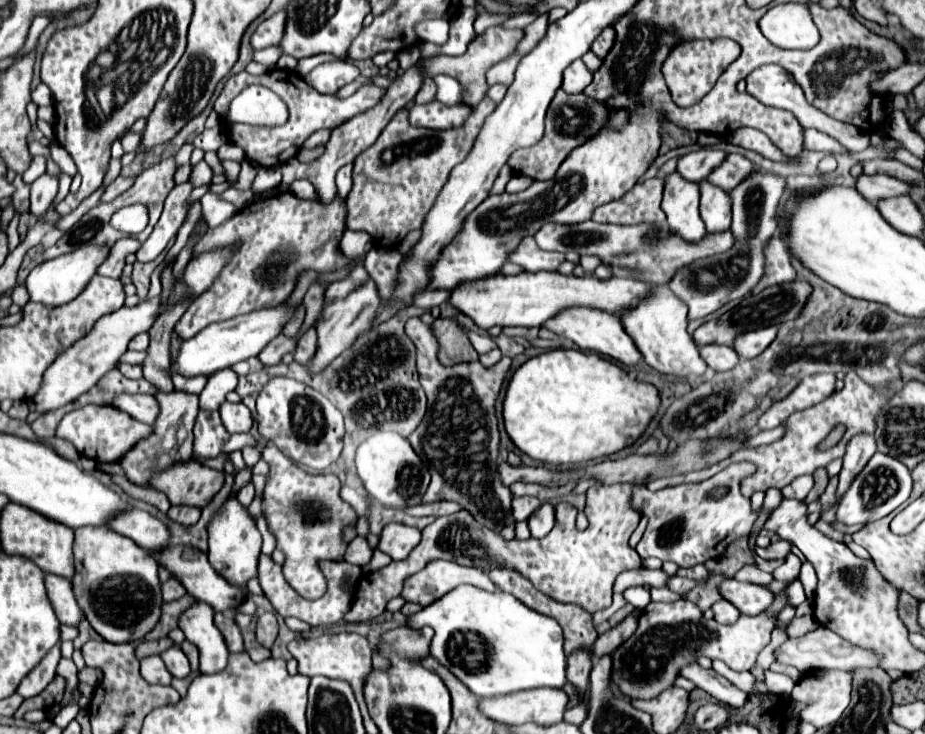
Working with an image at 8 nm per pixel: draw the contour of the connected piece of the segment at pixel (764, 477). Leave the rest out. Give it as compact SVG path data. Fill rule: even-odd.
M846 373L844 377L844 389L842 391L834 391L828 399L824 399L822 403L810 407L810 409L804 409L804 411L798 411L794 415L790 415L786 419L786 433L782 439L774 441L774 443L768 443L768 445L760 445L760 447L748 447L748 449L742 449L742 451L736 451L730 459L718 463L718 465L712 465L710 469L706 471L700 471L700 473L692 473L692 475L678 475L678 477L672 477L672 479L660 479L660 481L654 481L648 485L648 489L652 491L658 491L658 489L664 489L664 487L672 487L672 485L680 485L680 483L692 483L692 481L702 481L702 479L708 479L712 475L716 475L718 471L722 471L730 461L752 461L756 463L758 471L756 475L748 477L742 481L742 495L744 497L752 497L752 493L756 491L768 491L770 487L776 487L776 489L782 489L786 487L790 481L794 481L798 475L806 475L806 473L814 473L818 467L824 467L828 465L832 459L838 459L838 457L844 457L844 447L848 443L848 439L860 431L868 431L868 433L874 433L874 427L876 427L876 415L882 407L884 399L878 397L876 391L872 391L872 387L868 387L856 373ZM834 425L846 425L846 433L844 437L834 445L830 447L828 451L816 451L816 445L832 431Z

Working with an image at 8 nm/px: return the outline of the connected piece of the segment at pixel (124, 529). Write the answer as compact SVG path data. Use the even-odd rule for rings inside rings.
M128 509L122 511L118 515L112 517L112 521L108 523L108 527L112 527L112 531L132 539L138 547L156 553L162 547L168 545L170 539L170 531L166 529L166 525L162 521L158 521L156 517L152 517L146 511L140 509Z

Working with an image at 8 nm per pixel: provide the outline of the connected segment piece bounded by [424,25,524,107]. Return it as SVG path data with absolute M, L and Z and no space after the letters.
M490 27L486 29L482 35L478 35L470 45L468 45L468 51L462 55L462 57L432 57L424 63L424 69L426 69L426 75L432 77L432 75L438 75L438 73L446 73L454 79L460 81L460 85L464 85L464 95L462 95L462 103L468 107L476 107L484 97L486 97L486 91L488 91L488 83L486 83L486 71L488 67L496 65L498 61L506 59L518 45L518 41L522 39L522 31L520 29L504 29L504 27Z

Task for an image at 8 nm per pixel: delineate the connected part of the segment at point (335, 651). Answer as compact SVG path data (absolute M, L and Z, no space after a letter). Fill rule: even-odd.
M334 633L334 635L320 635L312 639L298 639L288 643L288 651L298 661L298 673L306 677L328 677L328 679L344 679L350 683L352 689L362 689L364 675L372 669L372 649L366 637L358 633Z

